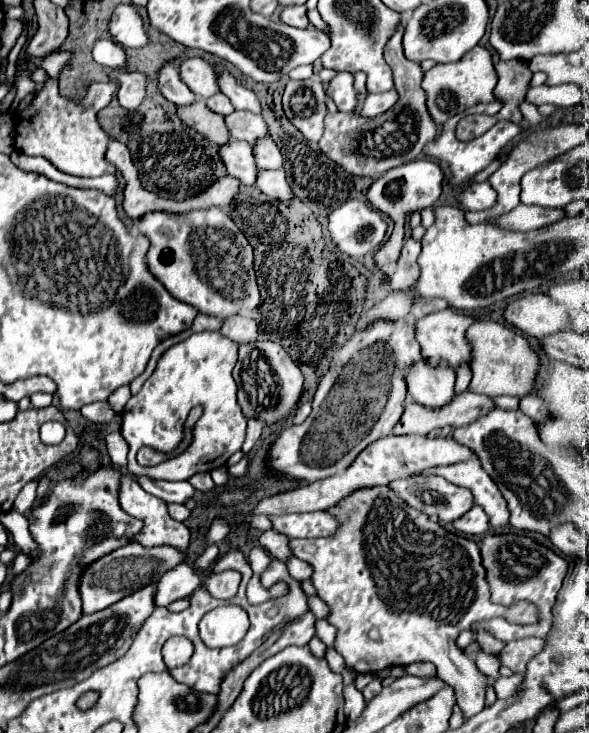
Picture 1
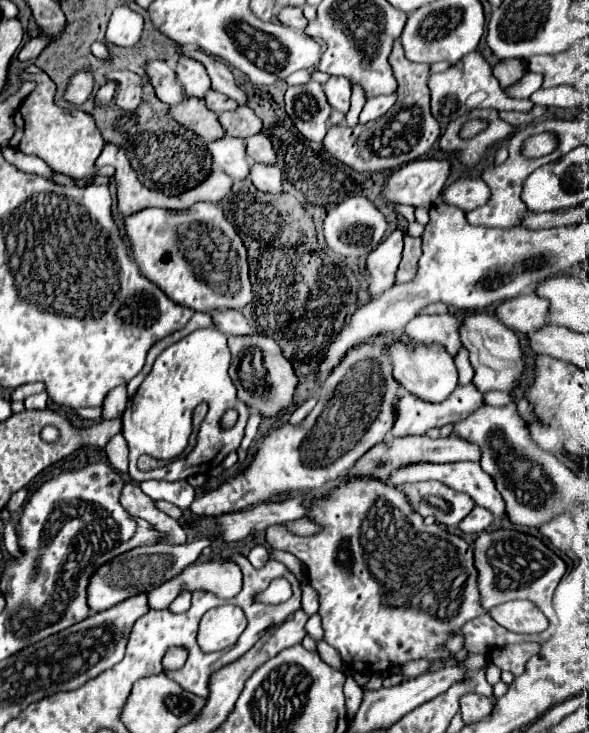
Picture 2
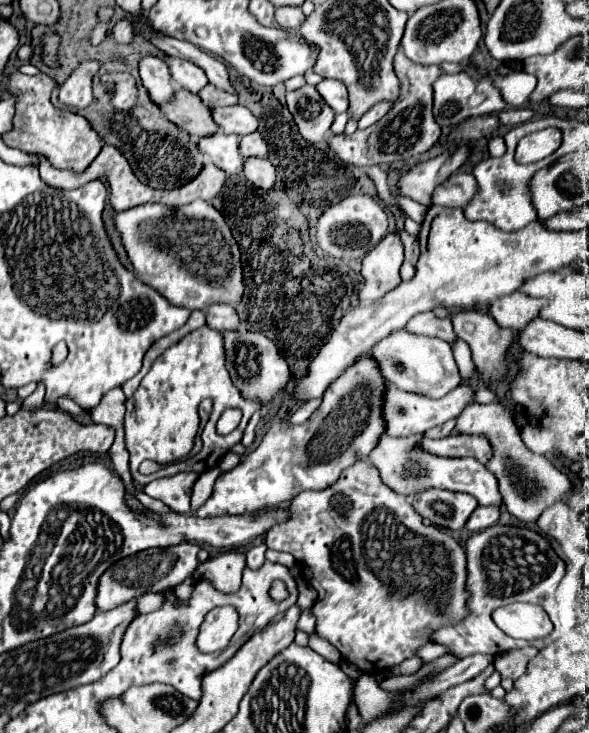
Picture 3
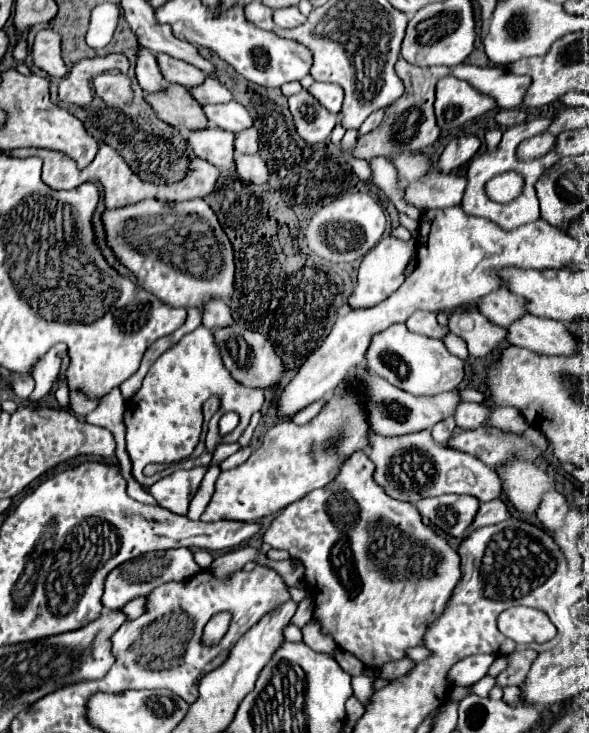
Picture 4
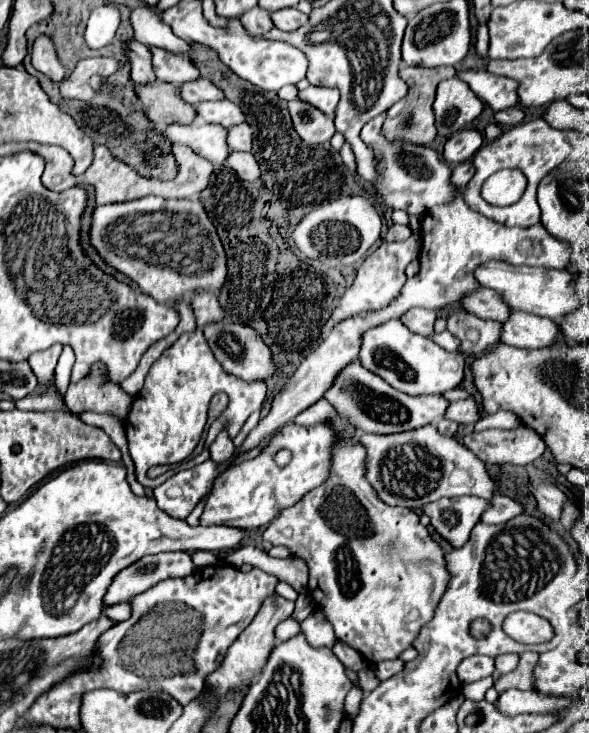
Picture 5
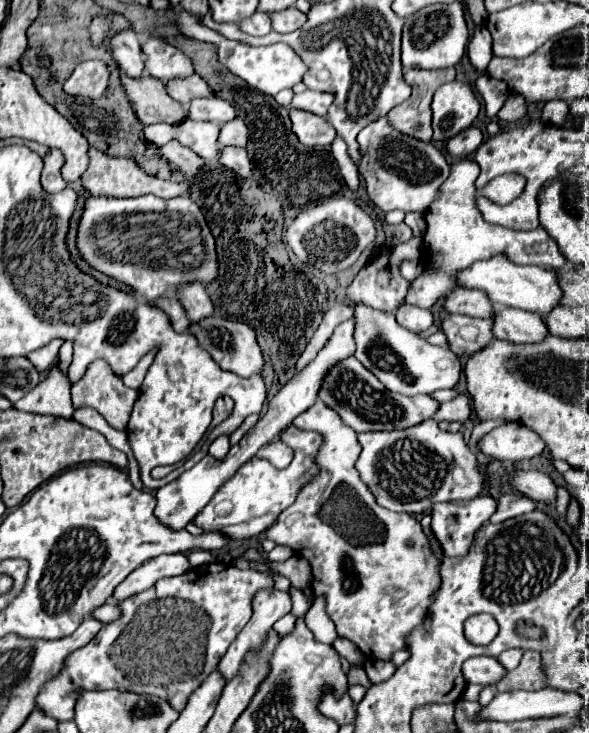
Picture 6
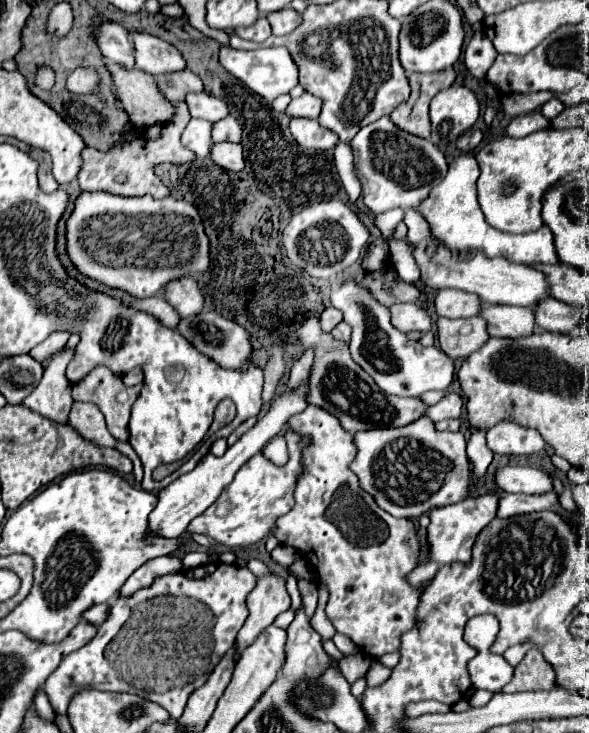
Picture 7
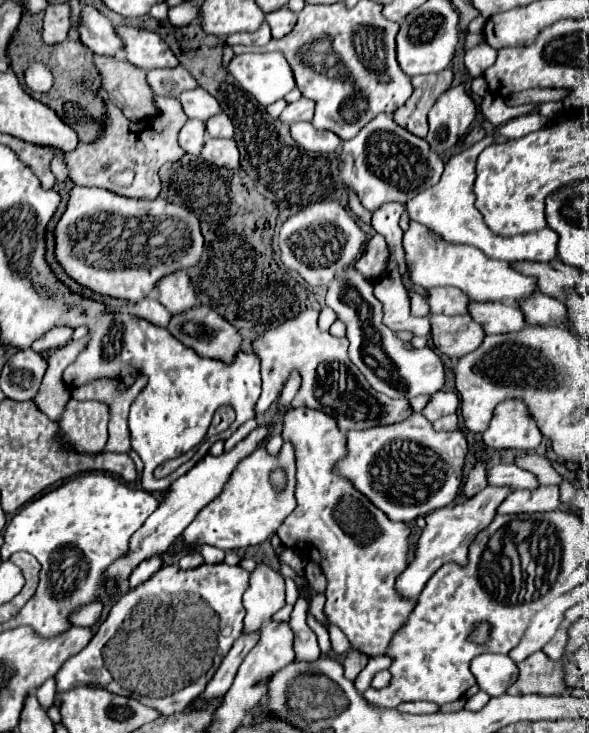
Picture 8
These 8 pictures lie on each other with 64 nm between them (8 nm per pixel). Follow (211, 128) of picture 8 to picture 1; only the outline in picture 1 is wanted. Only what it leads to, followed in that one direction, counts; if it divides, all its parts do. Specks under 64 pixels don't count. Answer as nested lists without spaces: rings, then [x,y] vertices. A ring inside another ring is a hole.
[[[272,138],[260,140],[260,144],[254,146],[254,152],[256,152],[256,164],[260,170],[280,170],[284,164],[280,148],[274,144]]]

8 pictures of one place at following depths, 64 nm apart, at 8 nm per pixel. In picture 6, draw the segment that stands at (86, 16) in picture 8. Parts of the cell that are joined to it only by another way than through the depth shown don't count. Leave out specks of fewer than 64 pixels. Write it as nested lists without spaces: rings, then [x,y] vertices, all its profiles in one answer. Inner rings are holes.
[[[122,30],[118,36],[110,38],[112,54],[120,64],[122,72],[132,78],[140,78],[146,74],[144,68],[144,52],[140,48],[140,36],[132,30]]]

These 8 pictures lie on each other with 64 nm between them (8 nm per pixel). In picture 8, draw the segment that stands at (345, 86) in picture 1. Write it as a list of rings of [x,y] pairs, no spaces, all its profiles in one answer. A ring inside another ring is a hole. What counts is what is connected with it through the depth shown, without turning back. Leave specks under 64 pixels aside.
[[[300,98],[298,102],[292,102],[284,108],[280,120],[284,120],[284,124],[294,124],[294,122],[300,122],[300,120],[312,120],[314,108],[316,108],[316,104],[312,100]]]

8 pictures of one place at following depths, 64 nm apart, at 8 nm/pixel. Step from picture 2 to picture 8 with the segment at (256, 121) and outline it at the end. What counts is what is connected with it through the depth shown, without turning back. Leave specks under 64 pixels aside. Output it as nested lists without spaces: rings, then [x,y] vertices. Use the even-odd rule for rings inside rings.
[[[202,88],[182,92],[178,100],[182,102],[184,112],[186,112],[188,118],[200,118],[200,120],[206,122],[208,118],[212,118],[212,116],[216,116],[216,114],[222,112],[220,102],[212,94],[204,92]]]

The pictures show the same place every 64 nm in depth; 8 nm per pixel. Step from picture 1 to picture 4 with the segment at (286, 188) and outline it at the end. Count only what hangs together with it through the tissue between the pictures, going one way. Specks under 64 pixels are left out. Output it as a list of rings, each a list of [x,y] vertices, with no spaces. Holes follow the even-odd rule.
[[[236,156],[236,170],[242,180],[252,182],[252,184],[266,184],[270,176],[268,164],[258,156]]]

